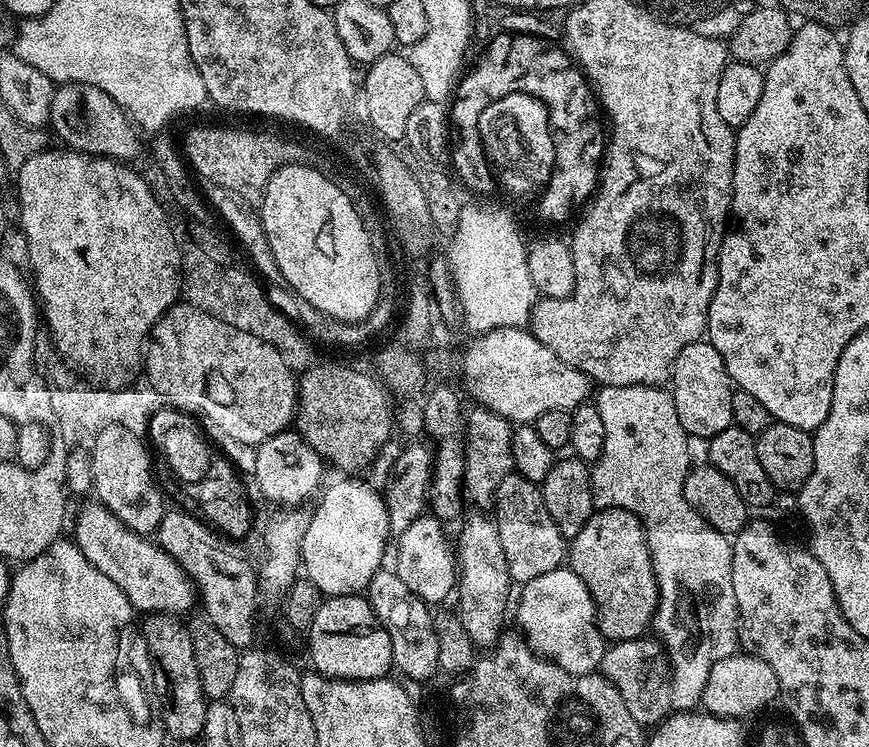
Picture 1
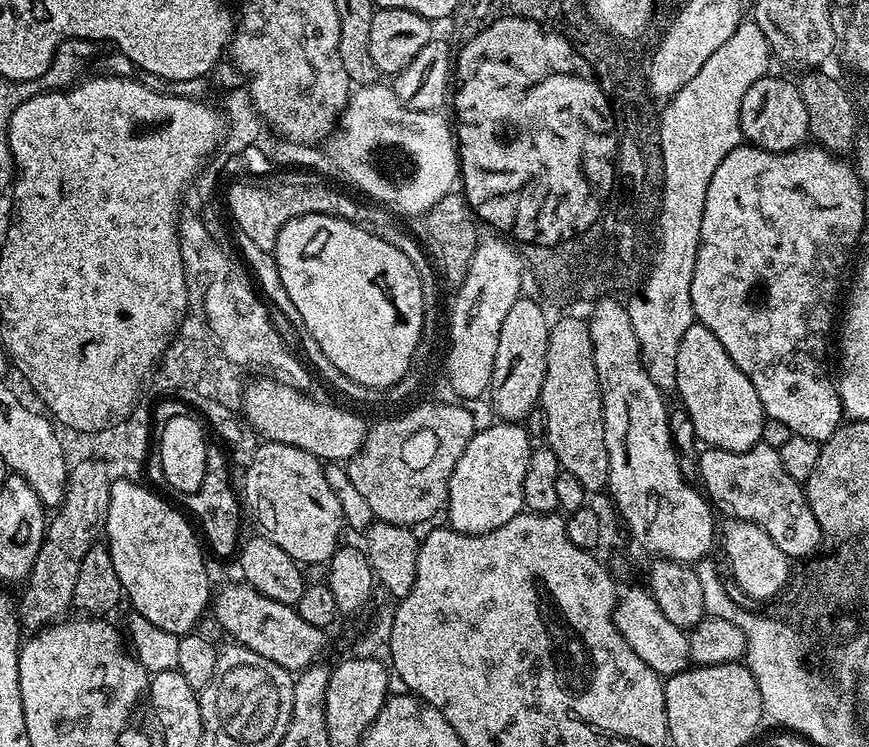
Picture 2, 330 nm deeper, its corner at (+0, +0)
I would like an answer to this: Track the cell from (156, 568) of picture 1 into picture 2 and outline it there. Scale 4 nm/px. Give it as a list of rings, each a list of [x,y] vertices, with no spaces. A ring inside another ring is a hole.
[[[247,582],[228,584],[225,588],[215,589],[210,600],[210,612],[216,618],[219,627],[235,643],[254,650],[254,654],[262,654],[262,658],[270,658],[270,662],[278,662],[293,674],[303,668],[317,663],[324,652],[325,629],[310,626],[304,621],[291,604],[274,602],[274,598],[266,598],[258,589]]]

